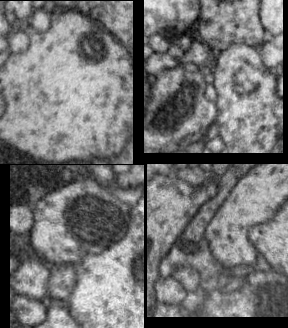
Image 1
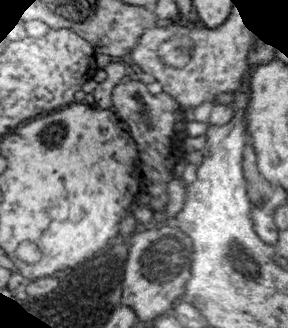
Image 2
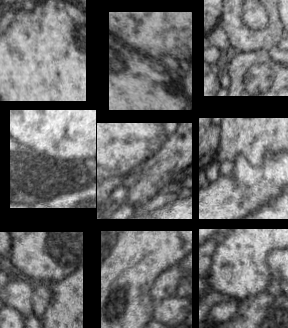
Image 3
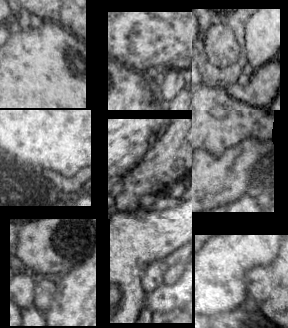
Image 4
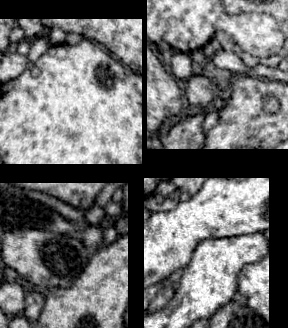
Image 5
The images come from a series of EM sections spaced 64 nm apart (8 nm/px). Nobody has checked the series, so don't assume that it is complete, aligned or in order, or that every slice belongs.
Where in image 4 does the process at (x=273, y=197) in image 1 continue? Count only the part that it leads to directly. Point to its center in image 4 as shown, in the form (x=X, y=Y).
(x=212, y=283)

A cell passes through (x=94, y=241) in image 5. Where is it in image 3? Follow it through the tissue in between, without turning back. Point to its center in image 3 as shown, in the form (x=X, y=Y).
(x=123, y=214)

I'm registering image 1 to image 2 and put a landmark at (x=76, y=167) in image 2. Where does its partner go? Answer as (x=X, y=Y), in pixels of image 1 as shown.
(x=81, y=93)

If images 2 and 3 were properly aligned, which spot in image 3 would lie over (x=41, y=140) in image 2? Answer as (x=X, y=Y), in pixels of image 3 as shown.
(x=73, y=28)

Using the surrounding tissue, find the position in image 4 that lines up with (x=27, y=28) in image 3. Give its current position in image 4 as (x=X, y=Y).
(x=17, y=49)

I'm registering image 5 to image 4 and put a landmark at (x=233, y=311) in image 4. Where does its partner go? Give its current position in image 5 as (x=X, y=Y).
(x=225, y=308)

